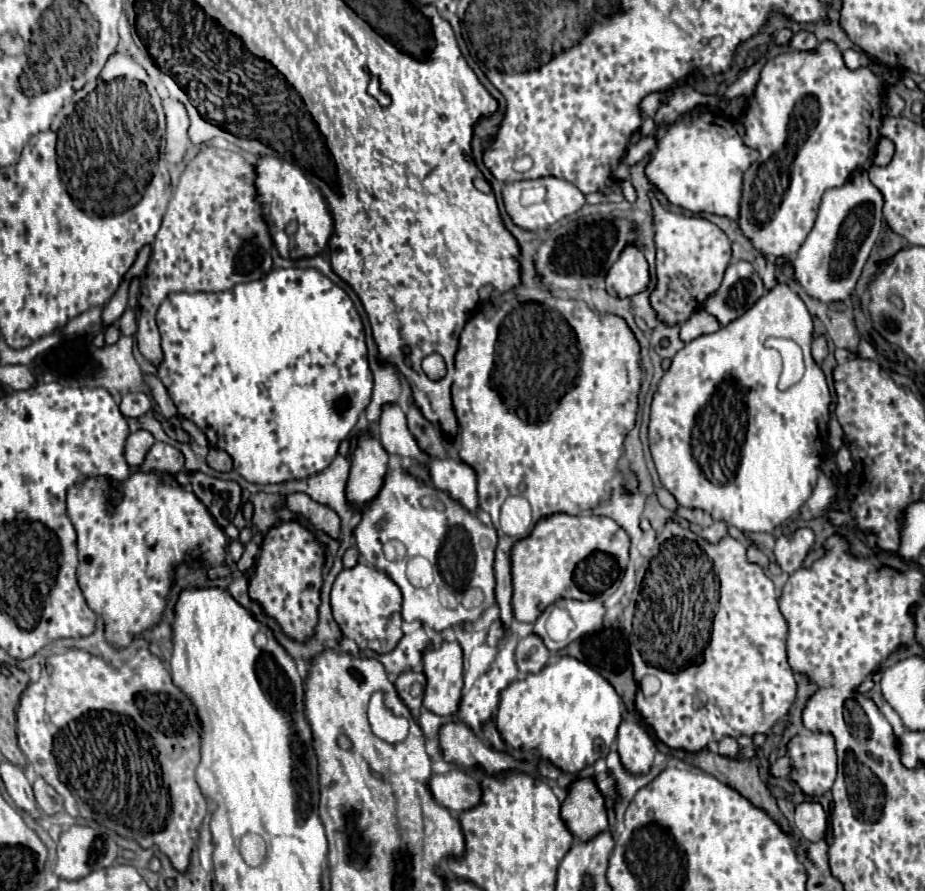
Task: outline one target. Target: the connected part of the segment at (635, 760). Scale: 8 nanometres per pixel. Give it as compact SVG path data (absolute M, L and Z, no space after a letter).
M621 722L617 732L617 752L629 774L647 774L651 770L657 746L641 722Z

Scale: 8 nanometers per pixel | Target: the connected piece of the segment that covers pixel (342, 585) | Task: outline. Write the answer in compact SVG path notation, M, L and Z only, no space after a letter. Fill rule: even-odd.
M355 564L353 568L343 568L339 576L333 582L331 590L331 608L333 618L339 624L341 632L361 644L367 642L367 648L385 654L397 646L401 640L401 592L397 590L397 584L381 570L367 566L367 564Z

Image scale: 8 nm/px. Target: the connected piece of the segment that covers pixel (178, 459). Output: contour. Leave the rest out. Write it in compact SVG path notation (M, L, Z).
M155 442L141 464L141 470L159 470L165 474L177 474L183 468L183 454L165 442Z

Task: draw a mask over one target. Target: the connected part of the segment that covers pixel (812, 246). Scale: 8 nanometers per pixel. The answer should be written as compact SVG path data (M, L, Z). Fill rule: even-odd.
M855 172L849 182L823 194L817 222L793 260L795 278L809 296L821 302L849 300L861 276L863 264L879 236L883 224L883 196L871 184L867 172Z

